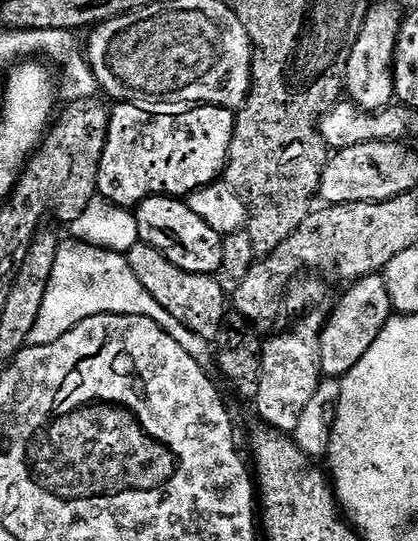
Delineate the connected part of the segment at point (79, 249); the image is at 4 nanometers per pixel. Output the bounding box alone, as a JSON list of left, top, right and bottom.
[28,240,214,371]

